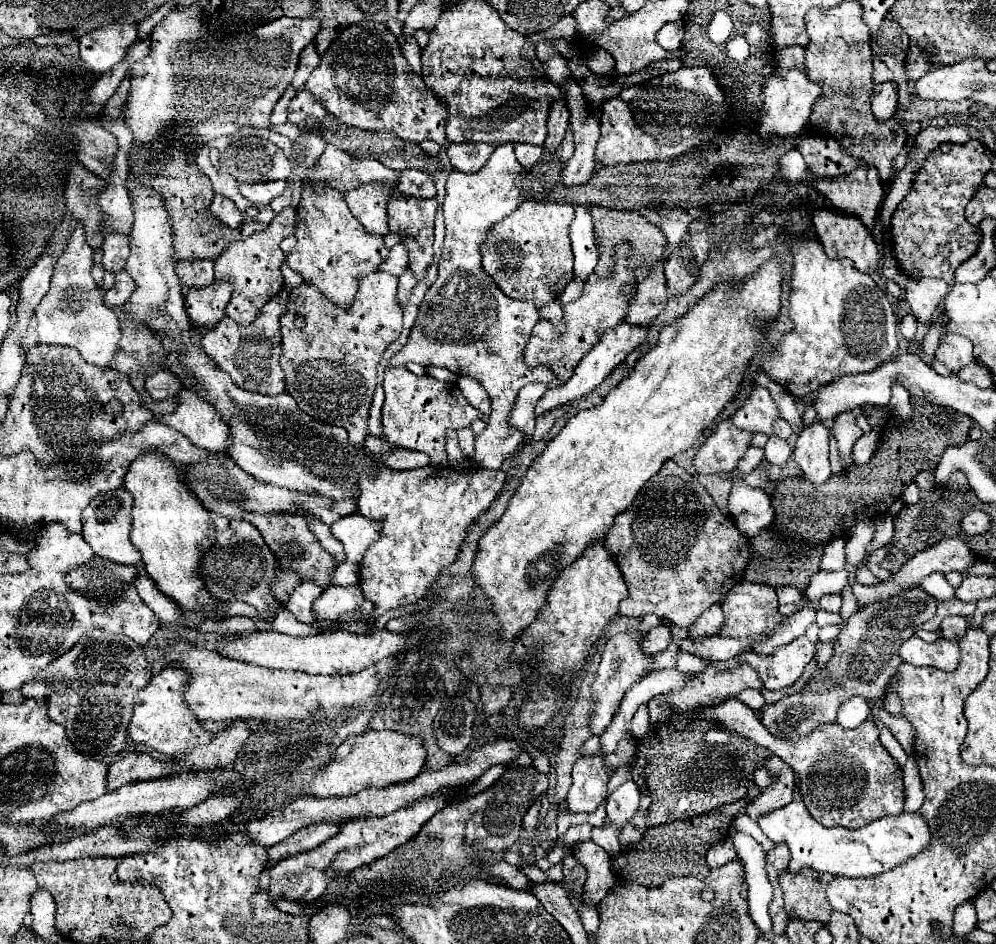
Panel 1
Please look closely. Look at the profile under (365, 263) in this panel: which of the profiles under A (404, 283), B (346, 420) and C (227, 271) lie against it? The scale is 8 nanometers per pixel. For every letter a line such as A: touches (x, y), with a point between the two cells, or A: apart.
A: apart
B: touches (334, 301)
C: touches (296, 221)

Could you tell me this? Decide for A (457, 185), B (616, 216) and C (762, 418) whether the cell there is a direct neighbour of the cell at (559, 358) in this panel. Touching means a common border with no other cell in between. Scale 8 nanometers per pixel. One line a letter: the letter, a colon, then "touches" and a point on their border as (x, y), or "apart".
A: touches (524, 351)
B: touches (614, 257)
C: apart

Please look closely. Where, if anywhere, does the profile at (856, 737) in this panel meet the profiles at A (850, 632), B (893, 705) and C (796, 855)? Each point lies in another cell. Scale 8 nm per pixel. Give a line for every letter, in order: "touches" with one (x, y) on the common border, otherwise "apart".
A: touches (789, 738)
B: apart
C: touches (843, 826)

